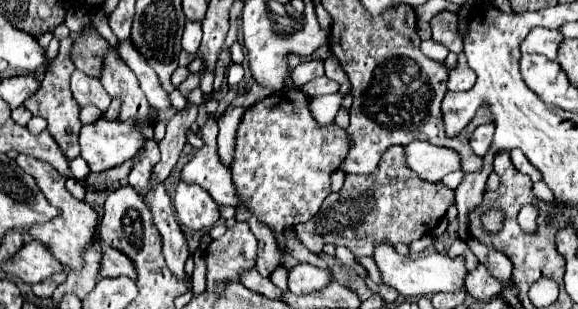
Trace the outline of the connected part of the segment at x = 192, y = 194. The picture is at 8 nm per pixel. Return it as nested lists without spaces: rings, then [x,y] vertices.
[[[179,182],[173,208],[181,224],[191,230],[207,230],[219,220],[217,202],[211,198],[211,194],[207,194],[207,190],[195,184]]]

